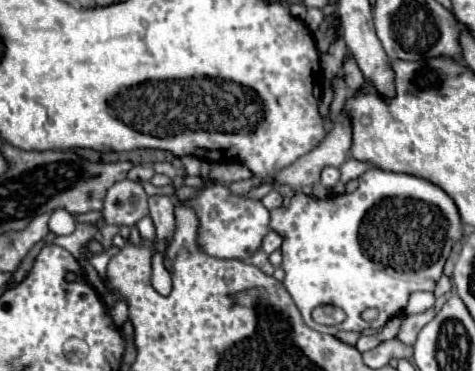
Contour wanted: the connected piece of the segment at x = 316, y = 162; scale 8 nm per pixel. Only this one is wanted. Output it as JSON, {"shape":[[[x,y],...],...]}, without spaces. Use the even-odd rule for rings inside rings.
{"shape":[[[338,115],[334,129],[322,139],[322,143],[316,149],[312,149],[296,163],[292,163],[290,167],[278,173],[278,185],[290,185],[294,189],[300,189],[304,185],[314,185],[324,167],[328,165],[340,167],[346,161],[350,143],[352,143],[350,125],[344,115]]]}

